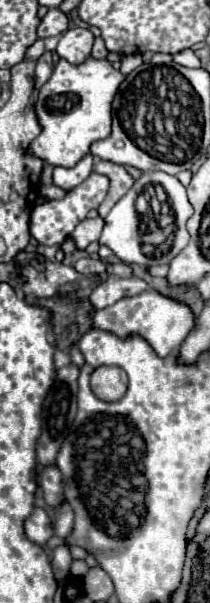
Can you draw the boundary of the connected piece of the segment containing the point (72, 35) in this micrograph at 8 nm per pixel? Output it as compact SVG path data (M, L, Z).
M76 26L76 28L70 28L62 34L56 54L60 58L66 58L68 62L84 62L90 56L92 42L94 42L92 32L88 28Z

